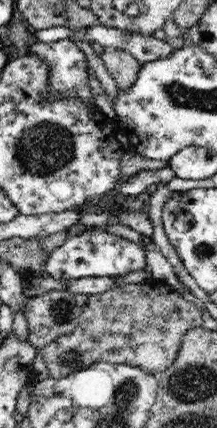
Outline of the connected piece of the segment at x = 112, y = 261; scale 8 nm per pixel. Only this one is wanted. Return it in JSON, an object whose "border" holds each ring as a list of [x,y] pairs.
{"border":[[[87,229],[81,235],[69,237],[65,243],[49,252],[44,259],[42,275],[55,279],[81,279],[84,277],[125,276],[130,271],[147,271],[146,255],[142,245],[121,240],[101,229]]]}

